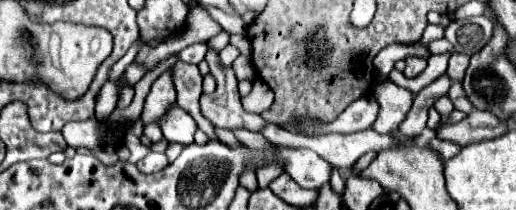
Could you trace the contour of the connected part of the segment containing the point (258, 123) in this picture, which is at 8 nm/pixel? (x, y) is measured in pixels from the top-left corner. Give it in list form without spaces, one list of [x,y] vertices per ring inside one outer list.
[[[212,47],[206,51],[204,59],[208,59],[210,73],[214,73],[218,87],[212,95],[200,97],[202,115],[208,121],[212,121],[214,127],[222,127],[230,131],[248,129],[252,133],[262,133],[262,129],[266,127],[266,121],[260,115],[252,115],[242,109],[238,87],[236,87],[238,81],[234,77],[234,71],[220,63],[220,55]]]

